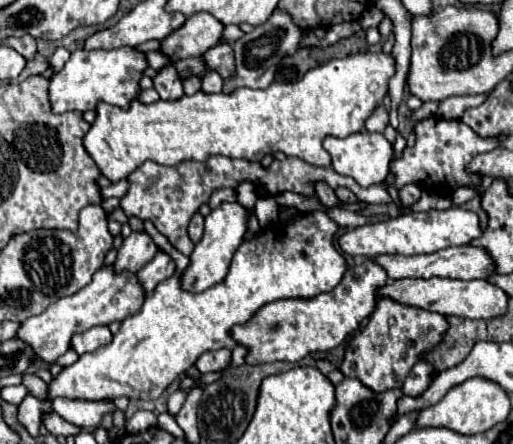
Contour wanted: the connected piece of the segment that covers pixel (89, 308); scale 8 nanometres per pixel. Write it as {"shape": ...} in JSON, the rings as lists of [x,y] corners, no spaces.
{"shape":[[[102,267],[94,273],[92,281],[80,289],[78,293],[70,295],[70,297],[62,297],[56,303],[52,303],[46,311],[42,311],[40,315],[34,315],[30,319],[26,319],[18,333],[16,339],[24,341],[26,345],[30,345],[34,359],[32,363],[54,363],[60,355],[64,355],[68,351],[70,345],[70,337],[74,333],[84,333],[90,327],[96,325],[110,325],[112,321],[122,321],[130,315],[136,315],[140,311],[144,303],[144,291],[138,285],[136,275],[132,275],[130,271],[124,271],[120,275],[114,273],[112,267]]]}

